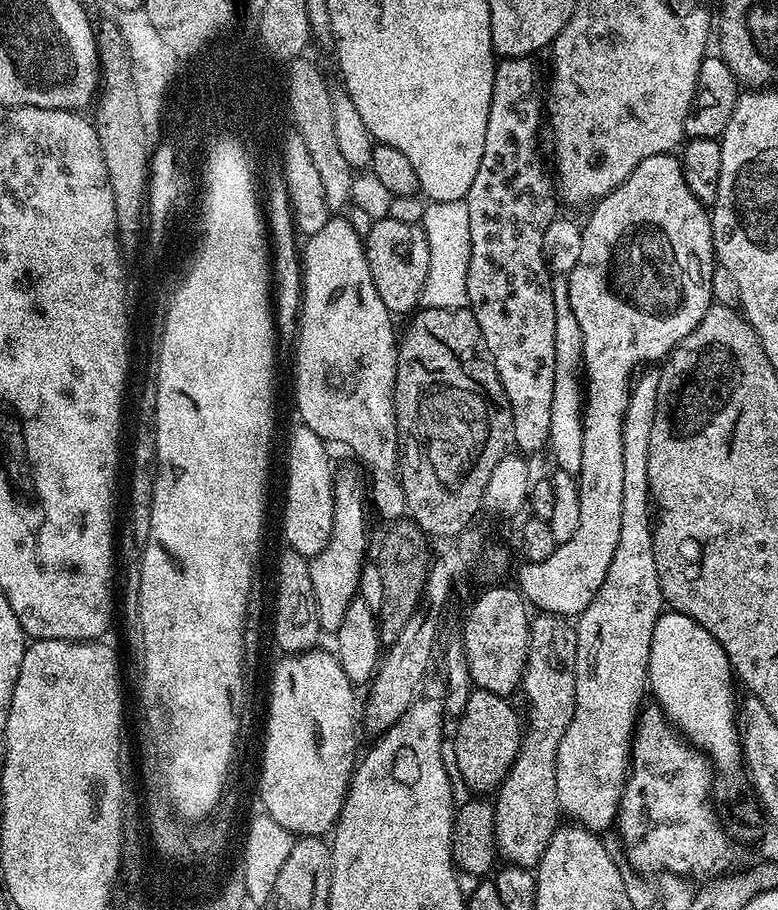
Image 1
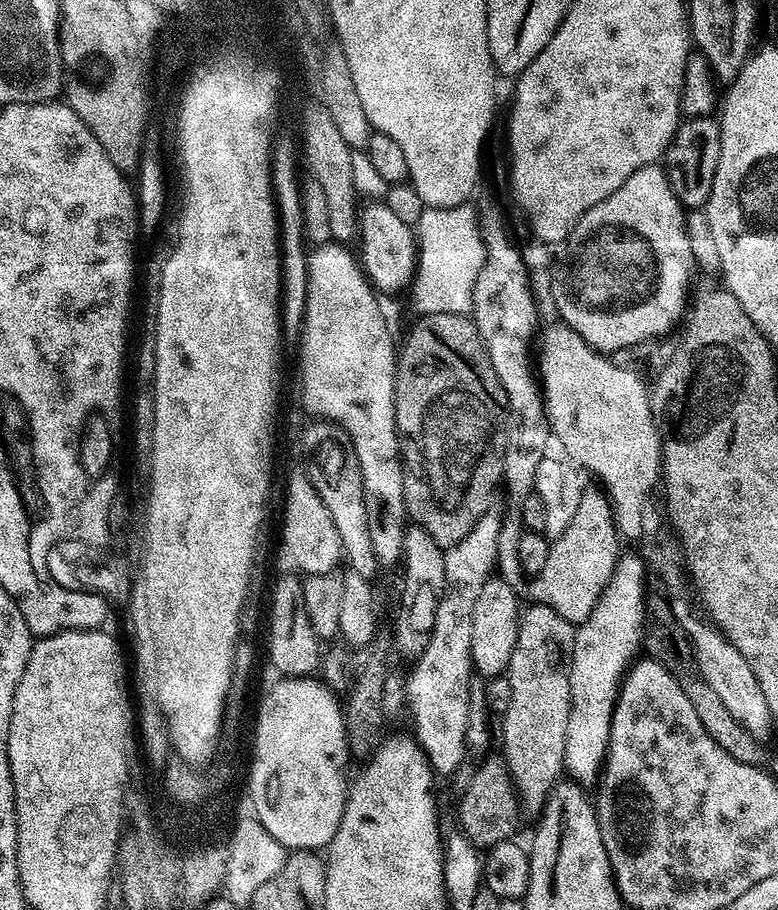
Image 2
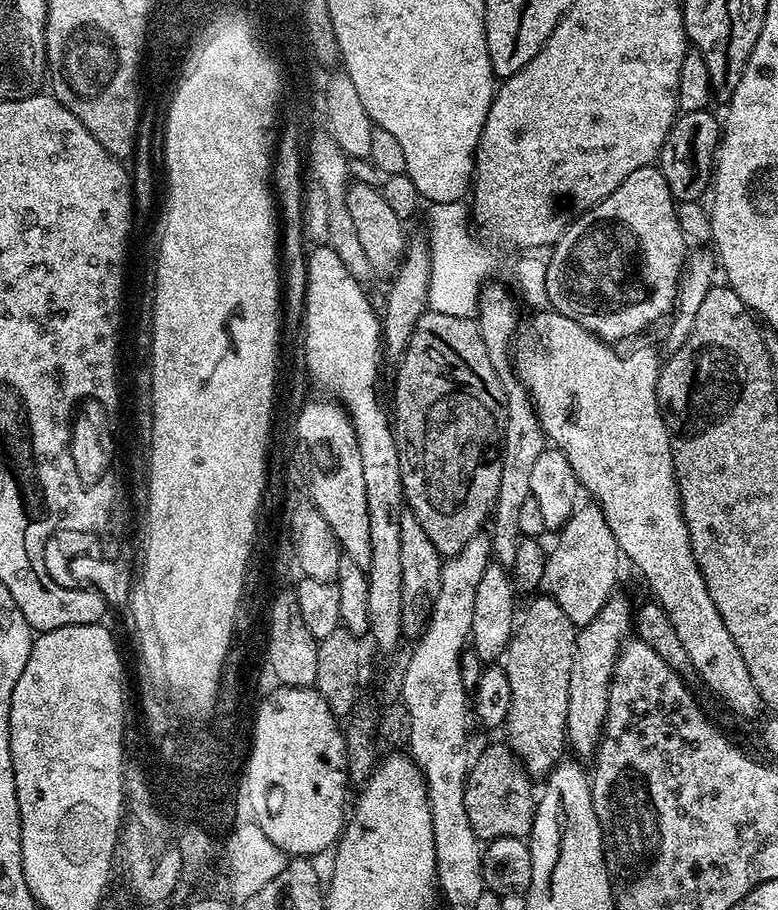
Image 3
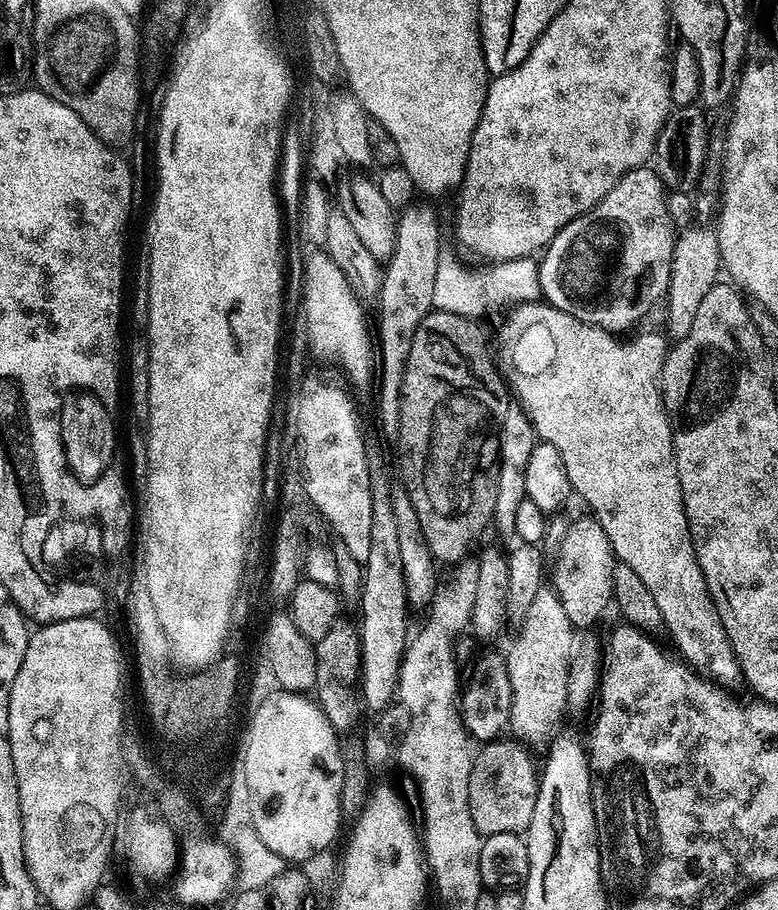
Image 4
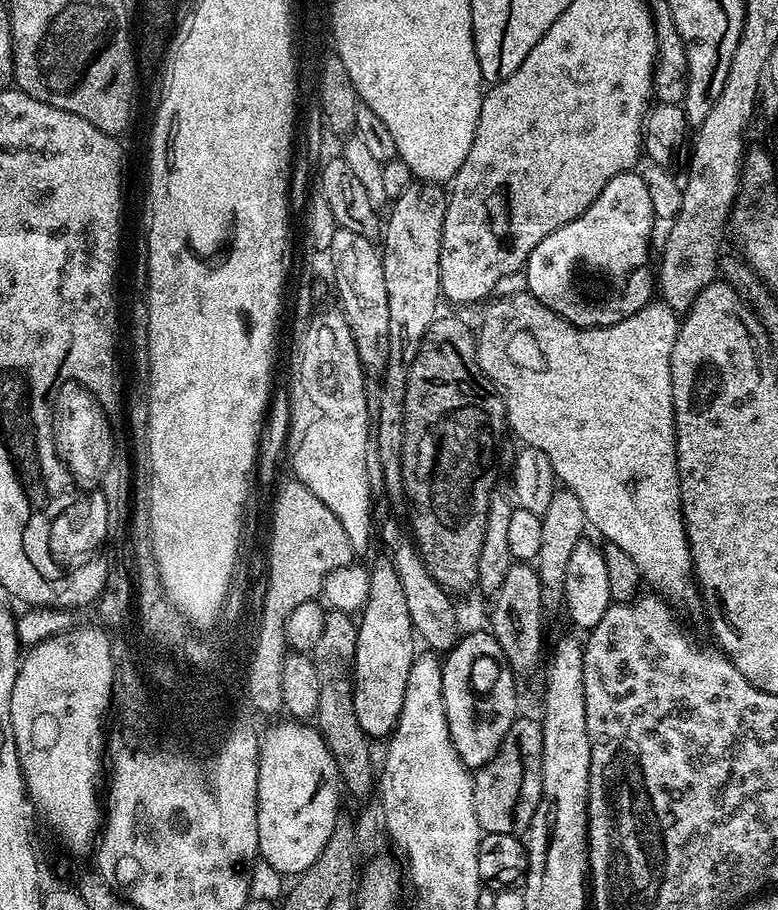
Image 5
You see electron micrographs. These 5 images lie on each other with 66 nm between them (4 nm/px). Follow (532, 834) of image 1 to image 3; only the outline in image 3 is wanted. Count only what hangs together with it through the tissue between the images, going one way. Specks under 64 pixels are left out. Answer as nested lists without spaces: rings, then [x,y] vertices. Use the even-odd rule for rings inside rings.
[[[536,595],[525,608],[523,605],[519,609],[502,667],[510,682],[506,744],[529,777],[544,778],[556,767],[564,748],[566,750],[570,670],[574,666],[578,628],[551,596]]]

